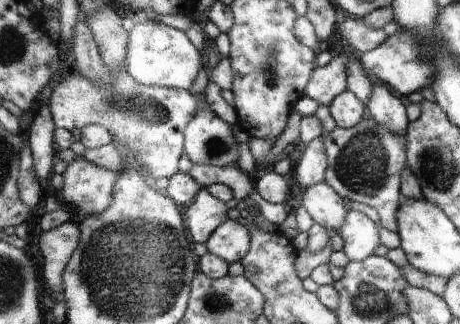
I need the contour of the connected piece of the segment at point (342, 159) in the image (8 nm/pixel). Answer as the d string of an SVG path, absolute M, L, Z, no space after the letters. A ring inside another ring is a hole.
M371 117L353 128L336 126L320 137L327 168L324 181L345 201L362 203L377 210L381 226L389 234L397 233L402 202L401 176L406 169L406 139L395 136Z

